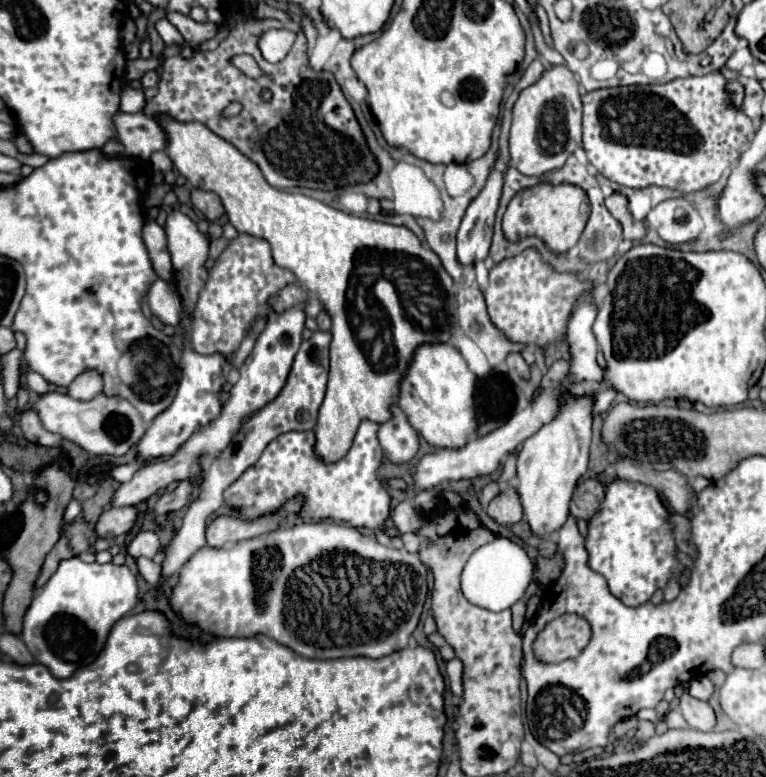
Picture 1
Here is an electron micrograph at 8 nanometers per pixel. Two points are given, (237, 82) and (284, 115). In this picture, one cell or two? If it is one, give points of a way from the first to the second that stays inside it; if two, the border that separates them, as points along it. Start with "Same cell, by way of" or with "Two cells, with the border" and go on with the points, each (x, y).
Same cell, by way of (247, 103)

